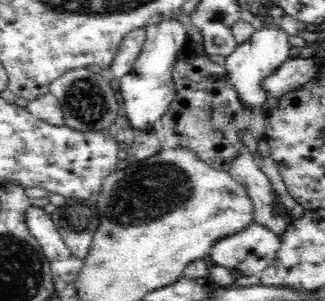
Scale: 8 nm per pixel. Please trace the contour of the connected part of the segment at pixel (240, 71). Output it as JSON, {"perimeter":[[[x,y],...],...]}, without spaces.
{"perimeter":[[[277,22],[271,24],[269,28],[255,30],[245,43],[238,46],[226,56],[225,67],[229,72],[229,81],[235,86],[239,102],[247,105],[247,108],[258,110],[267,103],[268,92],[261,86],[261,81],[269,77],[282,63],[285,63],[291,56],[291,42],[288,34],[279,27]]]}

